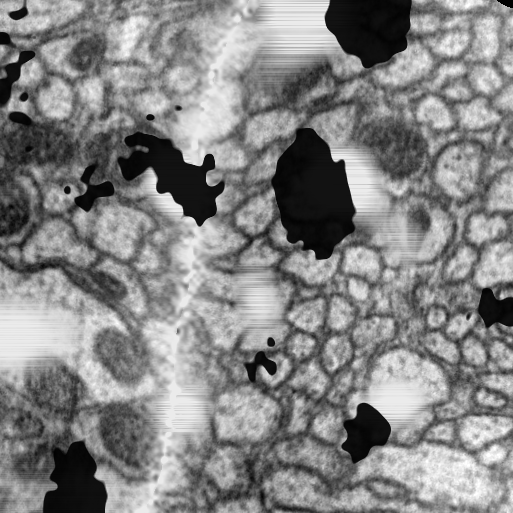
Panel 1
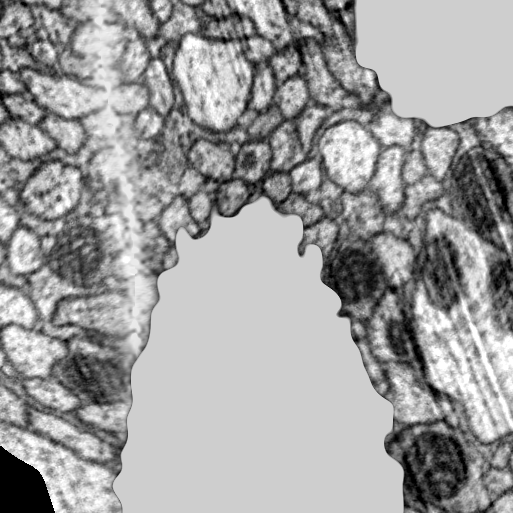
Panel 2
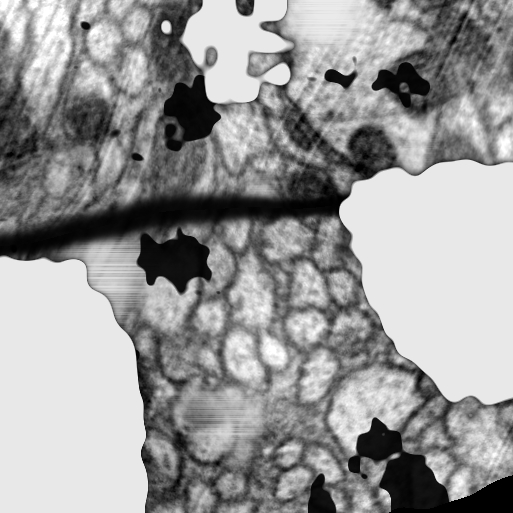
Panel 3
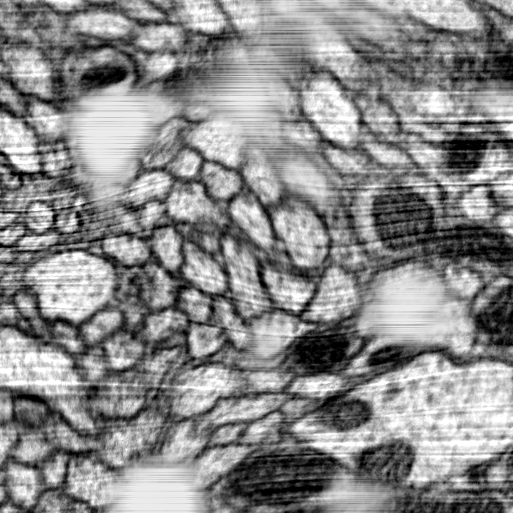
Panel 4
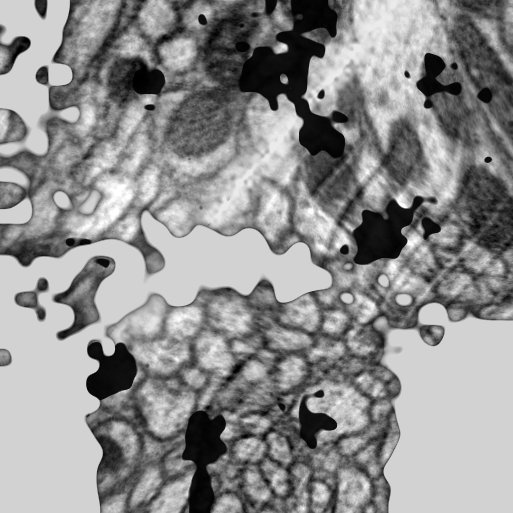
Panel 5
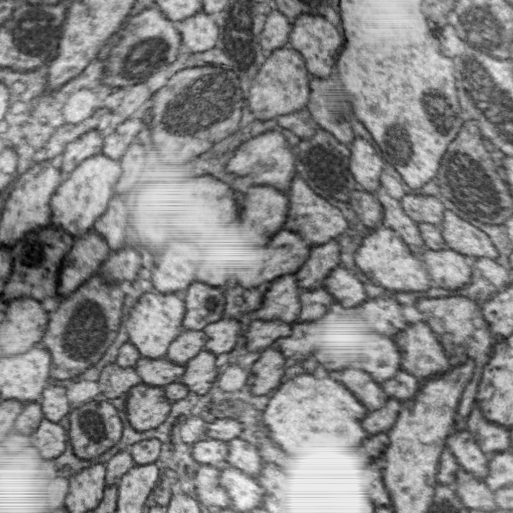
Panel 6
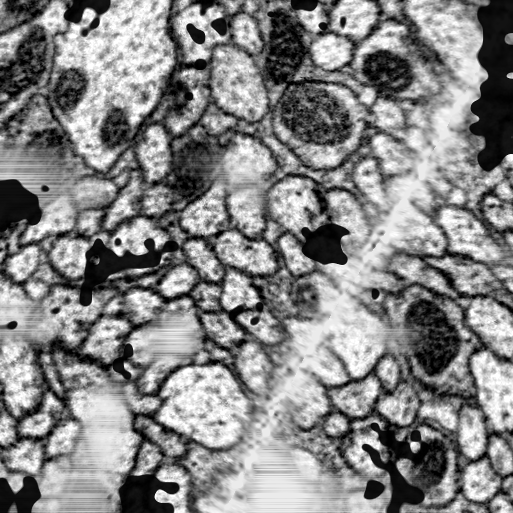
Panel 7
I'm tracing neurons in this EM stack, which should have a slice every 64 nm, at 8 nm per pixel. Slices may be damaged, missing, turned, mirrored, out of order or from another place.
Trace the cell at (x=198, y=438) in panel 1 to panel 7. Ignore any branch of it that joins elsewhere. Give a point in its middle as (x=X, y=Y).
(x=126, y=205)

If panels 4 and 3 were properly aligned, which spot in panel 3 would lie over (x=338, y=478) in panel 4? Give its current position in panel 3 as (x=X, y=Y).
(x=450, y=122)

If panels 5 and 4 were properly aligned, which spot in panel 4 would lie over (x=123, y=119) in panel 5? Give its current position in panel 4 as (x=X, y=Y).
(x=418, y=140)

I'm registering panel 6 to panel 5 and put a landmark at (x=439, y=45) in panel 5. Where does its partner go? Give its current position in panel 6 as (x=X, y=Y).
(x=444, y=81)

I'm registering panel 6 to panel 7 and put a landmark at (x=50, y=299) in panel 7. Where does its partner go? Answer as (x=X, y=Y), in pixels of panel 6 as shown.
(x=469, y=302)

